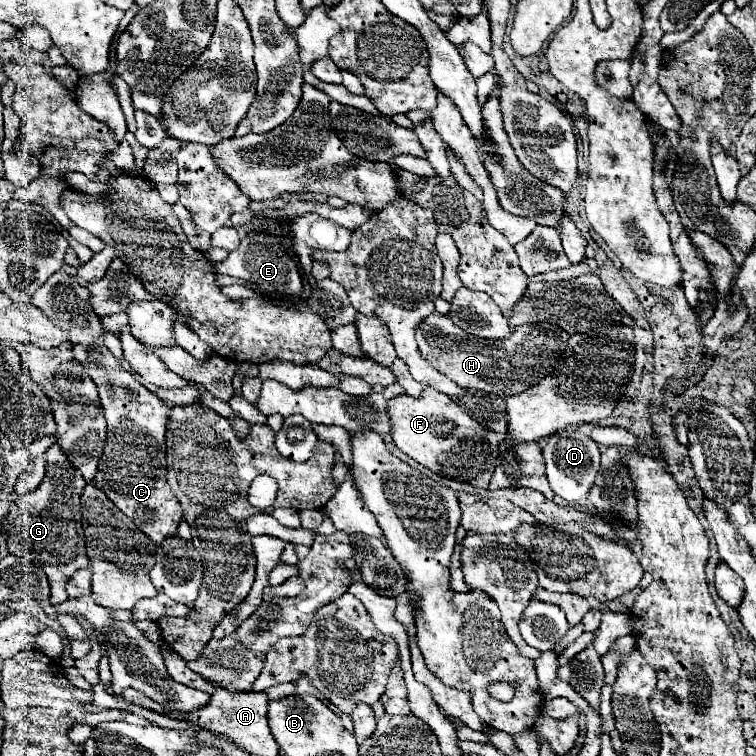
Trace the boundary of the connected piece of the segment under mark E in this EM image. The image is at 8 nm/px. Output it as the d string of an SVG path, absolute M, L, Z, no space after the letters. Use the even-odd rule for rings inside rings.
M268 220L266 226L260 226L258 230L250 230L242 242L236 232L236 228L220 228L212 234L212 246L228 250L228 258L224 262L214 264L214 270L218 274L228 274L236 278L244 278L252 290L256 292L276 292L276 294L298 294L302 290L302 276L300 276L300 264L296 260L296 254L292 250L292 238L288 236L284 228L284 220Z

